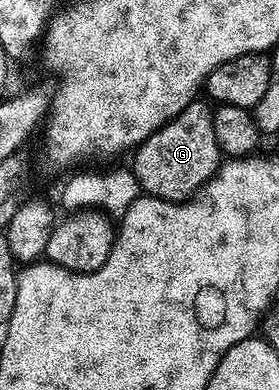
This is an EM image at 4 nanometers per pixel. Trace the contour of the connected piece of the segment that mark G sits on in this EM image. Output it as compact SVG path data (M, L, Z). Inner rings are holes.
M190 101L178 117L162 125L135 148L130 168L141 192L165 203L183 203L192 198L220 167L220 146L214 137L213 108L207 102Z

